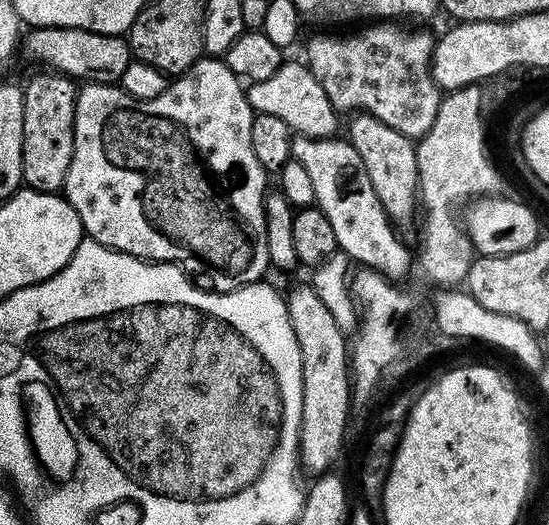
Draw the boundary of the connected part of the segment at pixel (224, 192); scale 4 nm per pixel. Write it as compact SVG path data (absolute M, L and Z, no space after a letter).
M203 58L195 62L181 76L167 83L164 94L157 98L132 98L118 84L83 83L77 89L78 97L74 107L74 153L66 175L65 199L76 210L82 223L82 231L89 239L115 252L137 256L147 262L165 262L181 266L199 285L215 292L231 292L246 284L256 284L263 279L266 268L271 267L268 248L268 226L266 225L266 198L268 173L260 166L252 151L252 122L255 110L248 102L246 88L232 70L228 70L225 59Z

